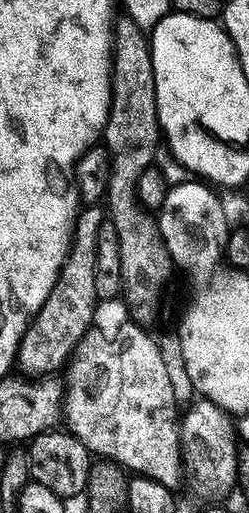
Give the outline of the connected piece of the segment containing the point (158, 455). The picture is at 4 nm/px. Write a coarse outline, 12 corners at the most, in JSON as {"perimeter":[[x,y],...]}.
{"perimeter":[[142,325],[92,328],[61,413],[88,453],[178,490],[180,414]]}

